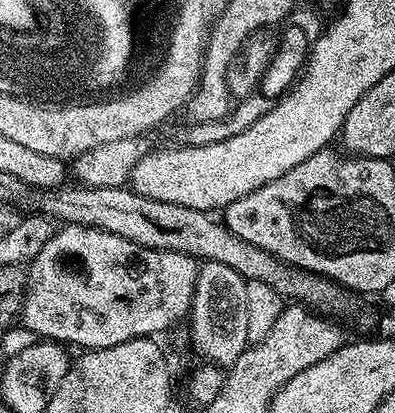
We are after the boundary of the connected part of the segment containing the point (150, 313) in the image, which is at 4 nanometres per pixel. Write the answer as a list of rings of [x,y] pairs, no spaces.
[[[65,224],[58,227],[43,246],[27,268],[27,287],[25,289],[25,302],[21,306],[20,323],[25,323],[25,328],[29,332],[34,332],[34,337],[44,338],[49,342],[56,342],[62,346],[74,344],[77,350],[92,350],[94,348],[106,348],[107,346],[119,346],[119,342],[127,342],[131,338],[143,338],[144,336],[153,338],[156,332],[165,332],[172,324],[183,321],[190,315],[192,306],[193,291],[196,290],[196,280],[199,261],[196,256],[189,256],[185,252],[175,250],[159,250],[158,248],[148,248],[139,246],[119,234],[105,232],[102,228],[84,228],[82,224]]]

